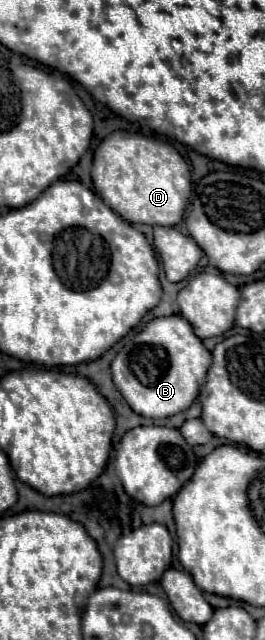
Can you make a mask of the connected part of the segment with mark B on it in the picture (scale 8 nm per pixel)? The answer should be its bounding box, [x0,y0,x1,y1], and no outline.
[112,317,212,419]

